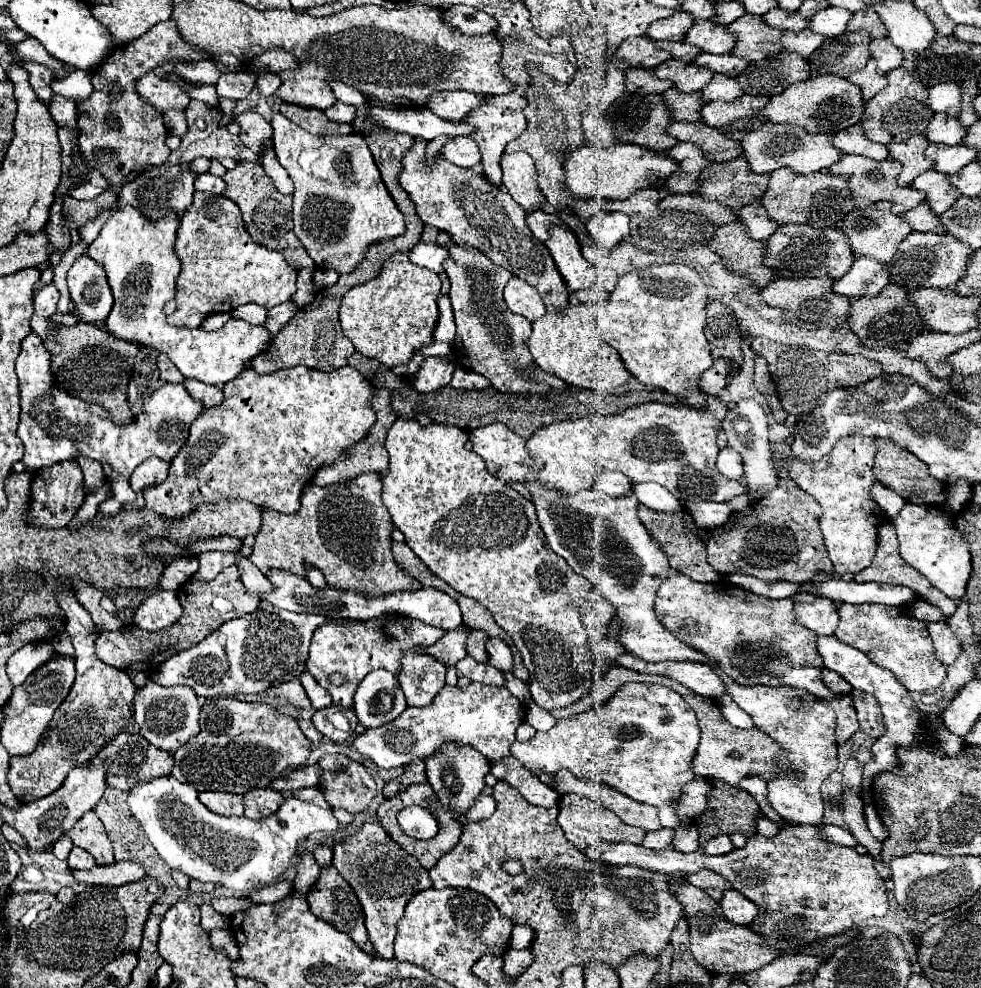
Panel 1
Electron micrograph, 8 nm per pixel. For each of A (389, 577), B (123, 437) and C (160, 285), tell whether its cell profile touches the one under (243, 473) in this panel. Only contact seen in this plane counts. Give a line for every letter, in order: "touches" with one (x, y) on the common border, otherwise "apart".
A: touches (287, 513)
B: touches (188, 435)
C: touches (232, 379)

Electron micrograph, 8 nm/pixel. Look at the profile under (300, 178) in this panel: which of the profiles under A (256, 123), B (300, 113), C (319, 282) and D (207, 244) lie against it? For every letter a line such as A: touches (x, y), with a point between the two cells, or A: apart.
A: touches (272, 132)
B: touches (294, 123)
C: touches (329, 270)
D: apart

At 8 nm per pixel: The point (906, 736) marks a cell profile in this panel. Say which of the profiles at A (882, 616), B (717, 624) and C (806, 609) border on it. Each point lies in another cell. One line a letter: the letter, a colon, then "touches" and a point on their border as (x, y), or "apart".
A: touches (873, 661)
B: touches (817, 652)
C: touches (825, 635)

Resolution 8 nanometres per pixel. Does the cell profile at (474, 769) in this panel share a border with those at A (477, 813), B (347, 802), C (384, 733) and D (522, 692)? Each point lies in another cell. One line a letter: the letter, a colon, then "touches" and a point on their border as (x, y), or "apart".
A: touches (472, 807)
B: apart
C: touches (463, 744)
D: apart

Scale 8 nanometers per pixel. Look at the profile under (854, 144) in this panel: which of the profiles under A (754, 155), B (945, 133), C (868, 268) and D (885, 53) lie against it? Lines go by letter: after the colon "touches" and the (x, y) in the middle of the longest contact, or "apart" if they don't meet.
A: touches (835, 147)
B: apart
C: apart
D: apart

